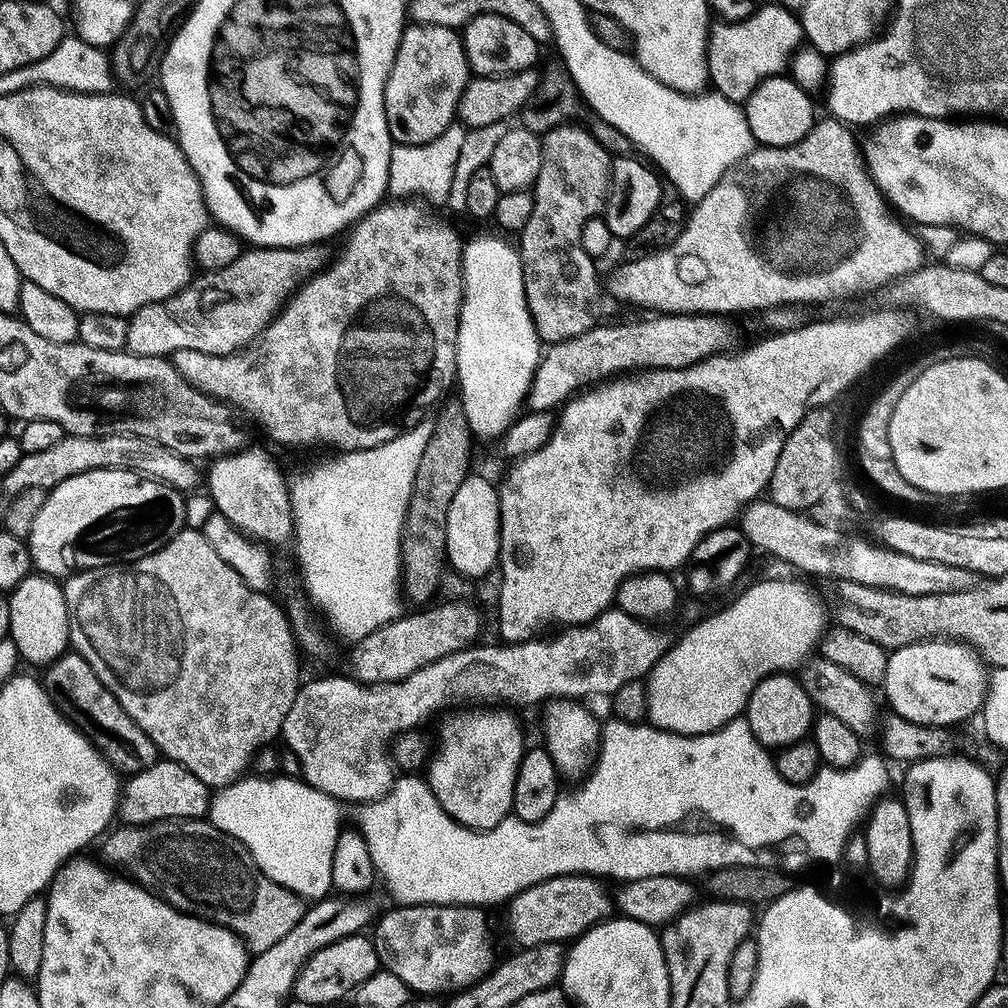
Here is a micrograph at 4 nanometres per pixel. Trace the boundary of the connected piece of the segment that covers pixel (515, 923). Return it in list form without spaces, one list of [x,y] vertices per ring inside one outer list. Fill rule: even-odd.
[[[583,874],[555,876],[521,890],[507,901],[508,932],[520,948],[533,948],[539,944],[564,944],[584,935],[594,924],[609,915],[610,896],[604,893],[600,882],[590,882]]]

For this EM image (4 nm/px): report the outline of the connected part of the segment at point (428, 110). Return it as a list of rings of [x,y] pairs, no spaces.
[[[408,26],[400,35],[394,66],[384,83],[388,133],[398,144],[425,144],[457,119],[460,95],[470,79],[461,33],[455,28]]]

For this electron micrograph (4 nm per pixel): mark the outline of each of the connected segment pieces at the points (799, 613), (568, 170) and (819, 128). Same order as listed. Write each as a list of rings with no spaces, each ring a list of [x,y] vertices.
[[[760,580],[757,584],[752,584],[733,604],[725,606],[721,612],[716,612],[713,616],[708,616],[705,620],[700,620],[676,645],[669,647],[654,665],[652,671],[646,677],[648,686],[648,715],[647,723],[654,728],[661,728],[663,732],[676,732],[679,736],[701,736],[707,732],[713,732],[737,719],[747,709],[750,694],[760,685],[765,676],[773,674],[784,674],[797,666],[803,665],[817,651],[822,637],[825,635],[824,628],[824,604],[803,584],[800,580]]]
[[[561,126],[543,133],[542,166],[538,170],[536,183],[530,191],[534,198],[534,210],[530,213],[530,222],[518,233],[518,251],[520,265],[524,275],[524,293],[538,338],[545,345],[566,342],[586,334],[586,330],[595,328],[598,323],[596,307],[602,296],[602,276],[596,273],[597,261],[586,250],[582,250],[582,226],[590,218],[601,215],[604,200],[608,196],[608,179],[612,173],[613,157],[599,144],[592,140],[588,132],[580,128]]]
[[[827,118],[817,119],[812,128],[802,139],[784,148],[767,146],[753,147],[748,155],[727,172],[723,178],[701,200],[695,201],[696,208],[687,213],[686,223],[676,233],[671,242],[651,254],[640,254],[637,260],[629,264],[620,264],[609,276],[606,276],[606,292],[616,300],[629,300],[632,304],[641,304],[644,308],[656,308],[660,314],[729,314],[728,312],[748,312],[751,308],[767,310],[777,306],[801,306],[800,304],[824,304],[827,300],[840,300],[843,296],[856,296],[859,292],[872,292],[875,288],[883,289],[900,279],[925,267],[924,244],[911,232],[913,229],[894,211],[878,190],[864,165],[864,153],[861,141],[851,127],[843,120]]]

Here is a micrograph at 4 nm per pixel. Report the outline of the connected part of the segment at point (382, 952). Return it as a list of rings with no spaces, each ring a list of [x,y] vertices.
[[[409,904],[393,909],[375,921],[376,956],[381,965],[398,974],[413,993],[455,994],[478,983],[497,963],[498,955],[492,949],[492,932],[484,925],[484,916],[480,913],[483,911],[479,907]]]

